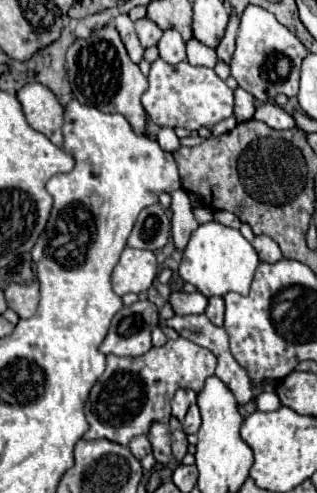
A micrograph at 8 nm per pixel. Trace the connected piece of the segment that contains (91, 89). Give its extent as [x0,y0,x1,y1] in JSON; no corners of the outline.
[67,24,147,134]

